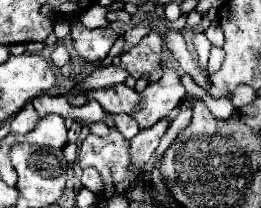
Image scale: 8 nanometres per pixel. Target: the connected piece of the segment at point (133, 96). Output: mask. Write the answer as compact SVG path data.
M120 83L116 87L92 91L92 93L88 93L88 97L104 103L104 109L108 109L110 113L128 113L128 115L132 115L134 107L140 101L140 95L134 89L126 87L124 83Z

